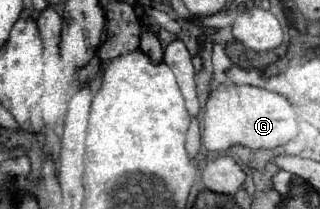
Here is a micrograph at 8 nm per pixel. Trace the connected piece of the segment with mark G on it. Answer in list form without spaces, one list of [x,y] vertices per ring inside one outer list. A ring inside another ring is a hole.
[[[227,82],[227,84],[219,84],[207,100],[203,146],[211,152],[227,150],[233,144],[241,144],[251,150],[277,148],[293,140],[297,132],[299,132],[297,112],[293,104],[289,104],[287,98],[277,92],[257,86],[239,86]]]

